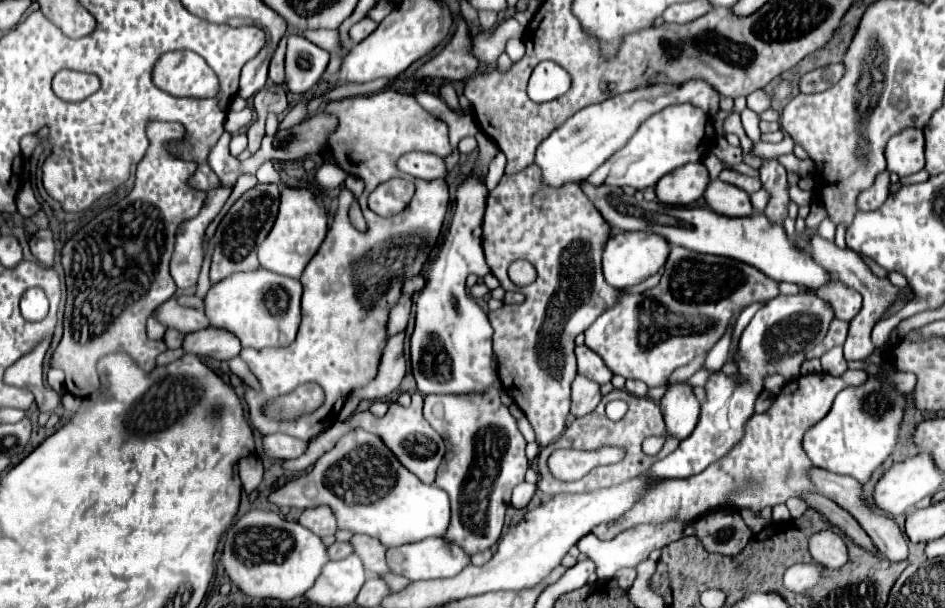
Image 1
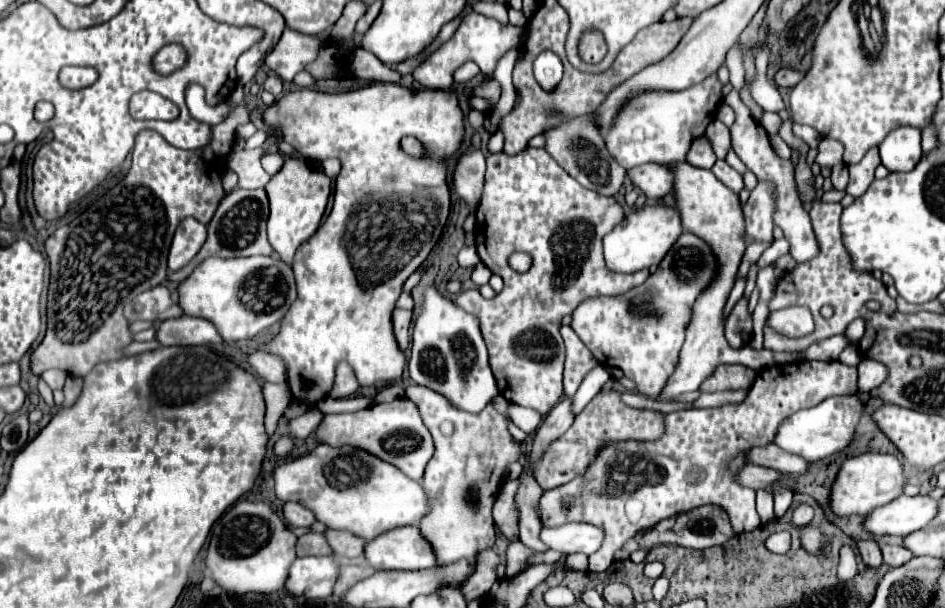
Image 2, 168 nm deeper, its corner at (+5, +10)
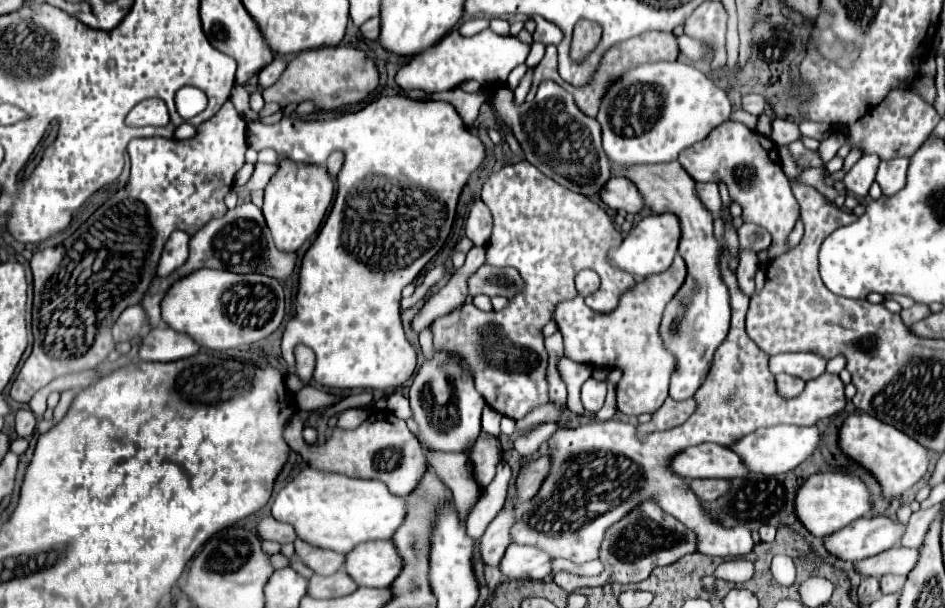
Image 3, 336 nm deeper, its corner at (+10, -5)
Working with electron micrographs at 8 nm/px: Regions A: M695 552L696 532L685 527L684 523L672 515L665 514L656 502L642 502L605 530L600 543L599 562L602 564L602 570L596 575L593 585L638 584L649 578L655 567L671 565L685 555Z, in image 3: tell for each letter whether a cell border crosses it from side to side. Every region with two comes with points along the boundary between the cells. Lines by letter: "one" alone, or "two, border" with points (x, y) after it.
A: one

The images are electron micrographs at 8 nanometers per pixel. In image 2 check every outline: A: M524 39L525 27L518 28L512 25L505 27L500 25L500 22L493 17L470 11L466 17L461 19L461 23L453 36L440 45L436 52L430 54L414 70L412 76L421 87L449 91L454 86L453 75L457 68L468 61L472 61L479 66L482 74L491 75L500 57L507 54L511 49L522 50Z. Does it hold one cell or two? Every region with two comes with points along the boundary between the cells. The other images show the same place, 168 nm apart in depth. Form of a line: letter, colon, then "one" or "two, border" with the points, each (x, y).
A: one

